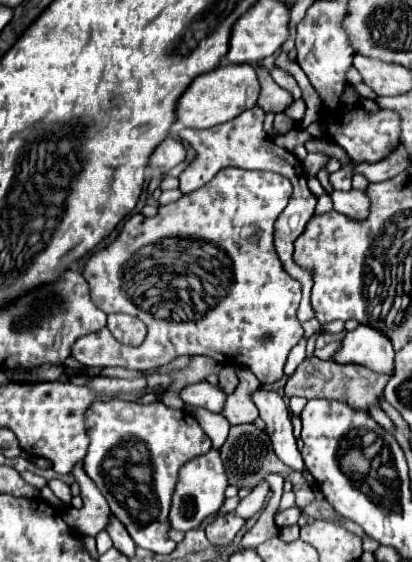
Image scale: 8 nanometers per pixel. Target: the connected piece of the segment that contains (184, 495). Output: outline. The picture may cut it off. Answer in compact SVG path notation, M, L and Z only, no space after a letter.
M210 449L204 455L198 455L194 459L190 459L188 463L184 463L180 467L180 475L178 475L178 483L174 487L172 493L172 505L170 505L170 527L176 531L190 531L196 529L208 515L216 513L222 503L224 503L224 491L228 487L228 475L224 471L224 463L220 459L220 451L218 449Z

